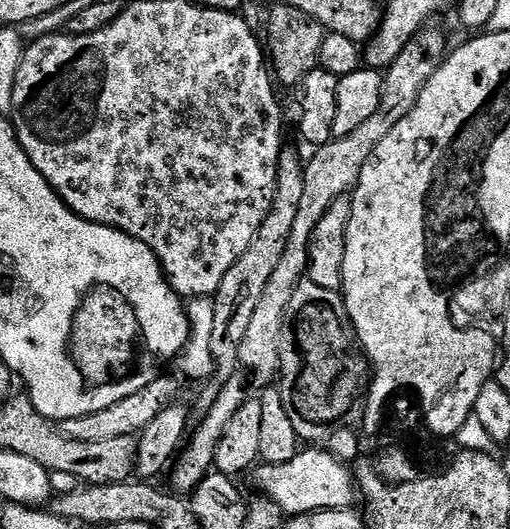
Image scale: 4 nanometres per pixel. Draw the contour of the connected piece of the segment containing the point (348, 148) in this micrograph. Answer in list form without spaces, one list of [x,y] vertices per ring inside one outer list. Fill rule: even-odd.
[[[433,27],[422,28],[414,40],[407,42],[403,54],[399,54],[399,58],[395,58],[395,62],[389,65],[384,73],[385,85],[379,110],[375,110],[375,114],[371,114],[371,118],[367,118],[363,126],[358,126],[352,134],[347,134],[347,138],[332,139],[329,143],[320,145],[313,157],[308,157],[303,174],[303,195],[299,211],[295,213],[295,222],[291,225],[287,246],[283,249],[283,258],[279,258],[279,266],[271,274],[271,279],[259,298],[255,314],[251,317],[243,343],[239,345],[239,366],[235,374],[227,378],[227,382],[219,390],[219,398],[215,398],[206,416],[200,417],[198,424],[201,425],[192,429],[184,445],[181,465],[180,460],[176,465],[178,493],[191,494],[197,489],[199,482],[203,482],[203,478],[214,471],[215,450],[219,446],[219,440],[223,438],[223,432],[227,430],[227,424],[234,417],[235,410],[239,410],[243,402],[258,399],[265,389],[274,387],[281,370],[279,334],[283,334],[283,318],[287,318],[287,305],[295,294],[295,286],[306,279],[309,271],[311,234],[315,234],[315,226],[319,226],[333,203],[348,197],[356,188],[359,174],[363,174],[363,166],[367,166],[367,158],[371,158],[375,146],[383,142],[383,138],[387,138],[387,134],[391,134],[391,130],[395,130],[395,126],[399,126],[399,122],[403,122],[407,114],[411,114],[427,82],[431,82],[433,75],[441,69],[441,63],[447,55],[445,36]]]

